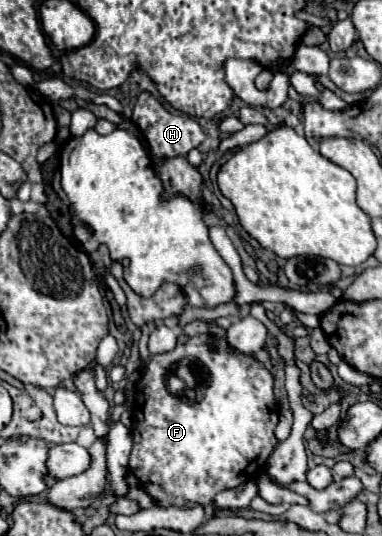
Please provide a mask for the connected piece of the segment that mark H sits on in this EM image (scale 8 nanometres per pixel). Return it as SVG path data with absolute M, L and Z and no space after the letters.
M143 91L137 97L137 103L133 107L133 115L131 121L139 127L139 131L145 135L147 143L157 149L153 151L153 157L163 159L163 157L175 157L175 155L187 155L193 147L199 147L205 141L205 129L189 115L183 113L171 113L167 111L161 101L151 95L149 91Z

